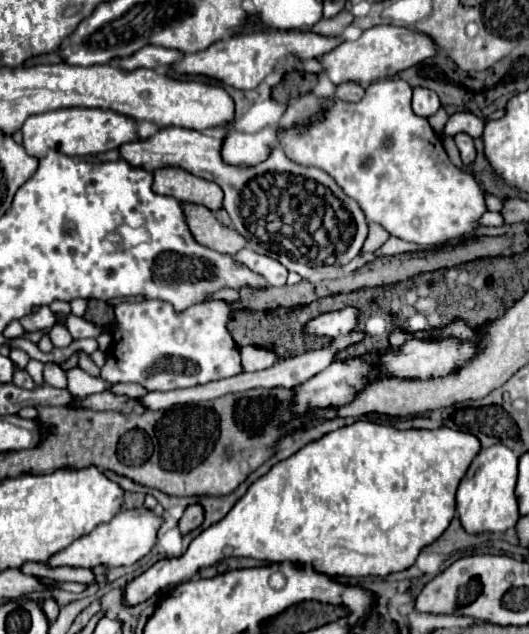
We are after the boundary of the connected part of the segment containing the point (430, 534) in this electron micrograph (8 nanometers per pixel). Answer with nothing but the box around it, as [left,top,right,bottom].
[126,420,480,606]

